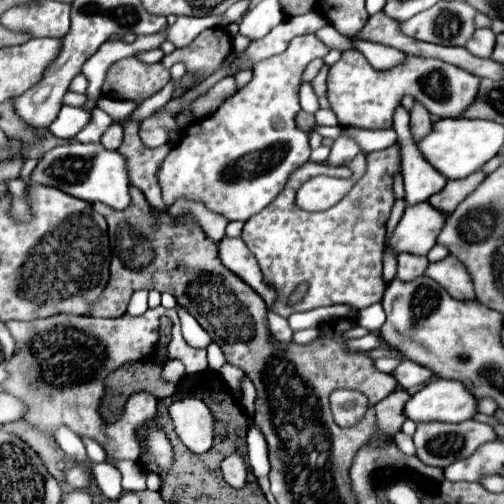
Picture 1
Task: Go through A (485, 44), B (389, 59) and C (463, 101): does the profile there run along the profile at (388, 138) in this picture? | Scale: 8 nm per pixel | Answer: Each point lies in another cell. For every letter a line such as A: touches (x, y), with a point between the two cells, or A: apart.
A: apart
B: apart
C: touches (367, 129)

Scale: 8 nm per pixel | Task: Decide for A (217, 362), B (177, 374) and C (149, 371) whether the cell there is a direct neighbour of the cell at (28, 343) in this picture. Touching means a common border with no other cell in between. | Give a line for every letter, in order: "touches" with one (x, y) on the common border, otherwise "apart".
A: touches (207, 359)
B: touches (181, 361)
C: touches (125, 402)

